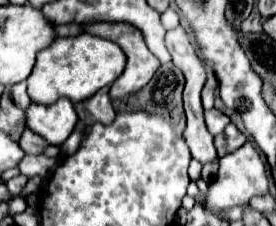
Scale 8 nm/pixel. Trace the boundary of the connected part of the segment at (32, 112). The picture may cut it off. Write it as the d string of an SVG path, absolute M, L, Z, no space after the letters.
M59 98L51 106L33 102L25 110L25 114L27 114L27 126L55 146L61 146L71 136L79 120L73 102L69 98Z

